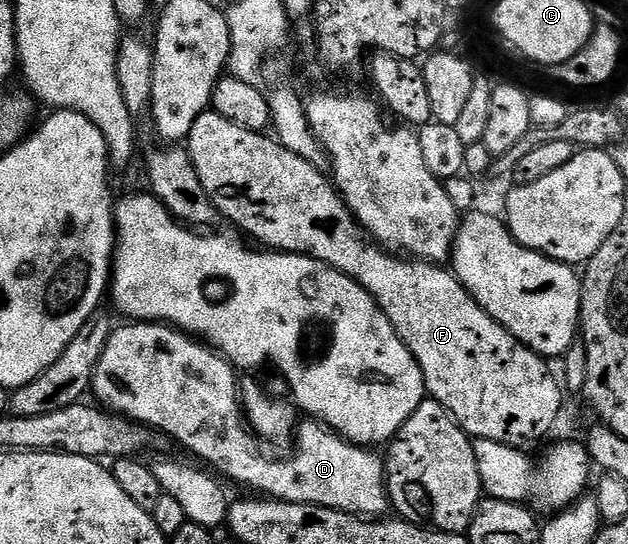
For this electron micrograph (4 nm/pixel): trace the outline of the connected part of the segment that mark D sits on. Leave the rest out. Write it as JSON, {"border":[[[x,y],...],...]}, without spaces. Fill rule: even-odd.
{"border":[[[133,321],[125,326],[129,327],[118,326],[114,330],[93,374],[91,391],[92,394],[97,394],[96,402],[102,408],[132,419],[134,423],[143,423],[146,427],[169,436],[174,444],[182,443],[187,450],[194,451],[202,459],[202,464],[210,463],[205,465],[212,468],[218,476],[226,480],[229,478],[233,483],[242,483],[253,490],[250,492],[260,493],[270,500],[314,503],[362,517],[381,517],[386,514],[390,502],[385,489],[385,464],[382,456],[373,452],[376,450],[348,442],[337,432],[316,421],[305,421],[295,432],[293,452],[290,453],[289,460],[280,463],[277,459],[268,459],[261,452],[262,444],[245,422],[241,410],[239,375],[229,360],[194,336],[164,323]]]}

